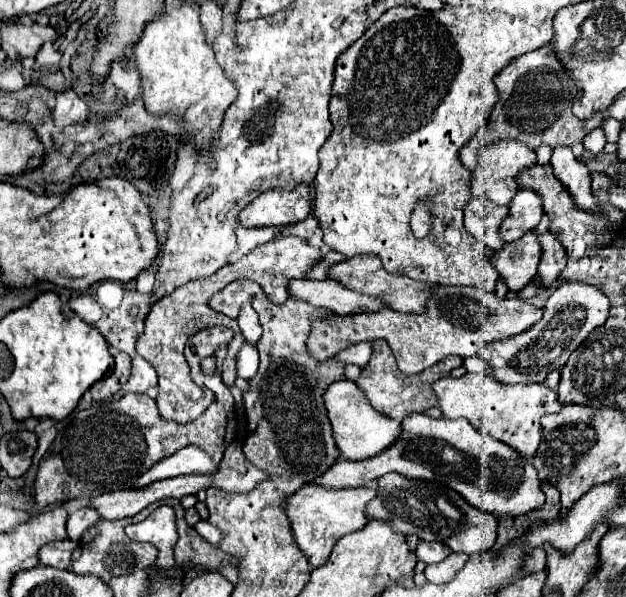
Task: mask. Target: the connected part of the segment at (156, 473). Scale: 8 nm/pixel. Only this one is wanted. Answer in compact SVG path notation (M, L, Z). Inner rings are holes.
M184 447L178 453L174 453L172 457L162 459L160 463L156 463L150 471L146 471L134 485L134 489L144 487L148 483L154 481L162 481L162 479L170 479L170 477L178 477L178 475L190 475L190 473L212 473L216 471L216 463L198 447Z

